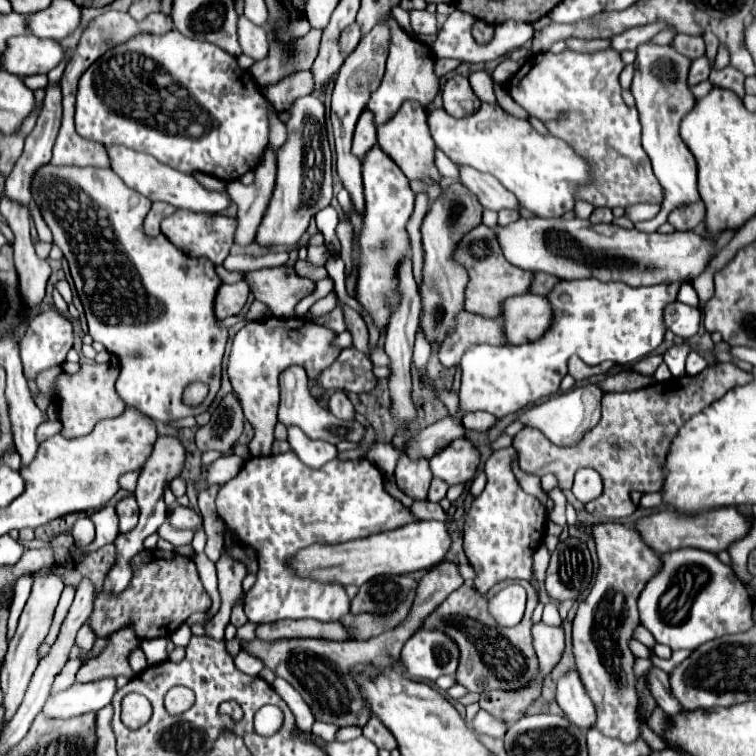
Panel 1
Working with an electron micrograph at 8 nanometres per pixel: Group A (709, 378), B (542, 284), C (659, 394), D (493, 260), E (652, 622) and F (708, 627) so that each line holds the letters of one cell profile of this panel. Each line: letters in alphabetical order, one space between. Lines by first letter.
A C
B
D
E F

